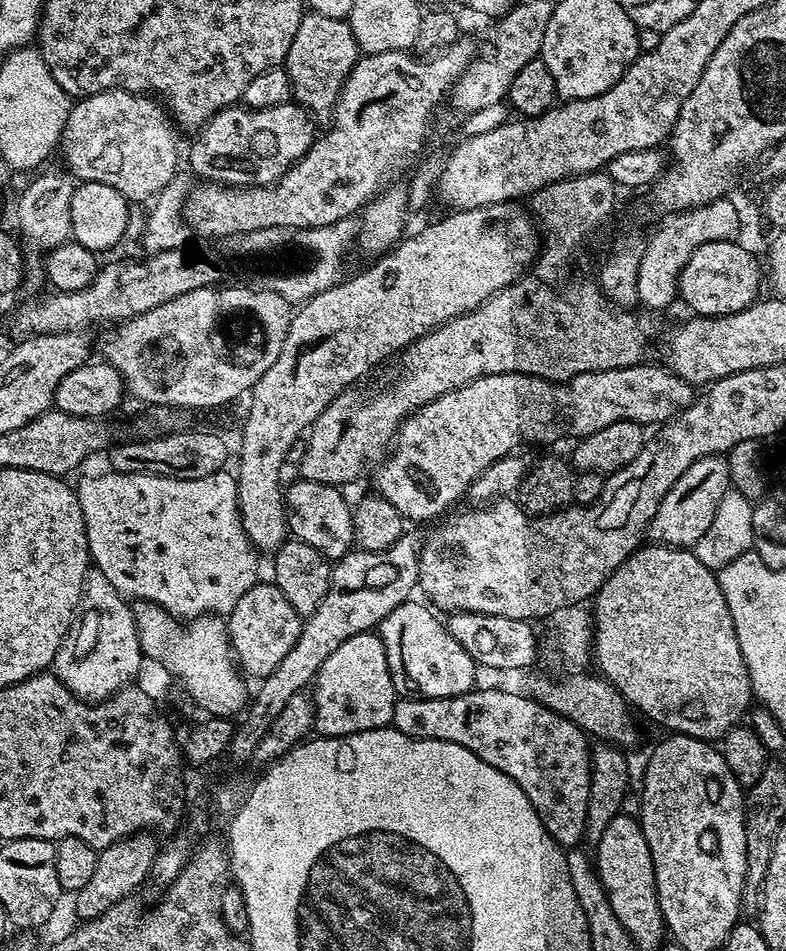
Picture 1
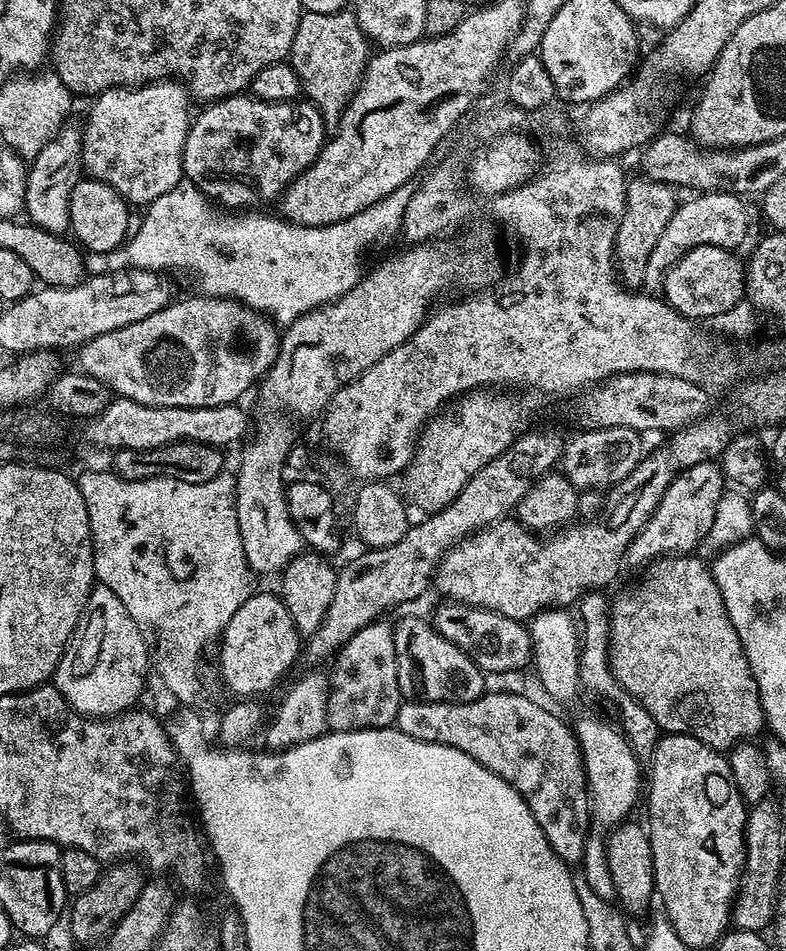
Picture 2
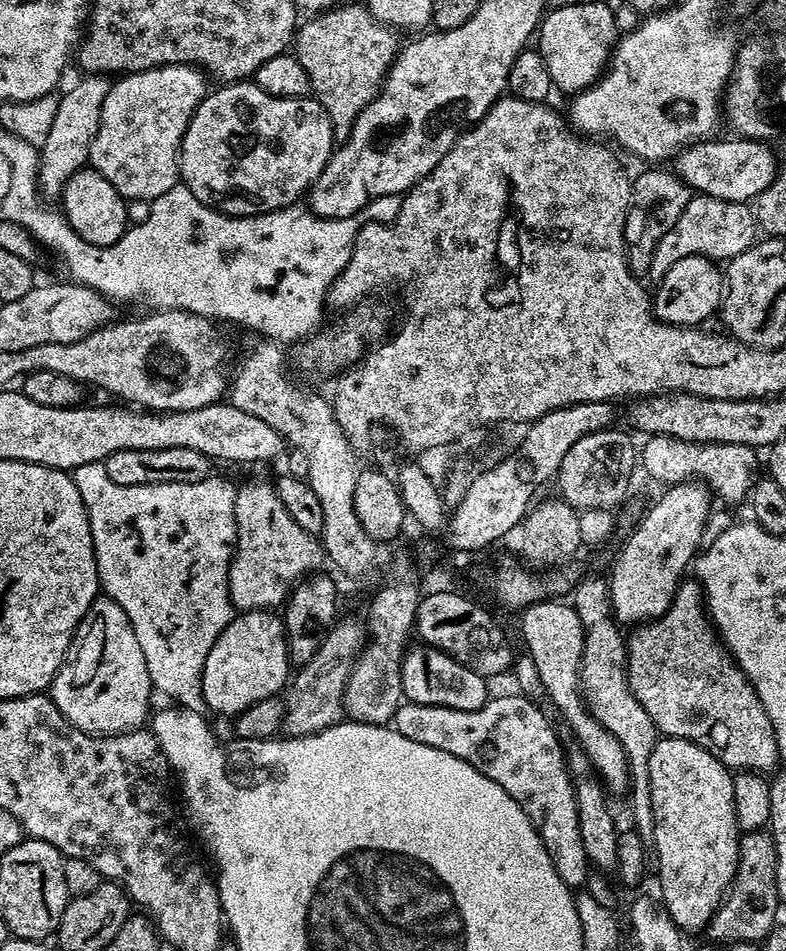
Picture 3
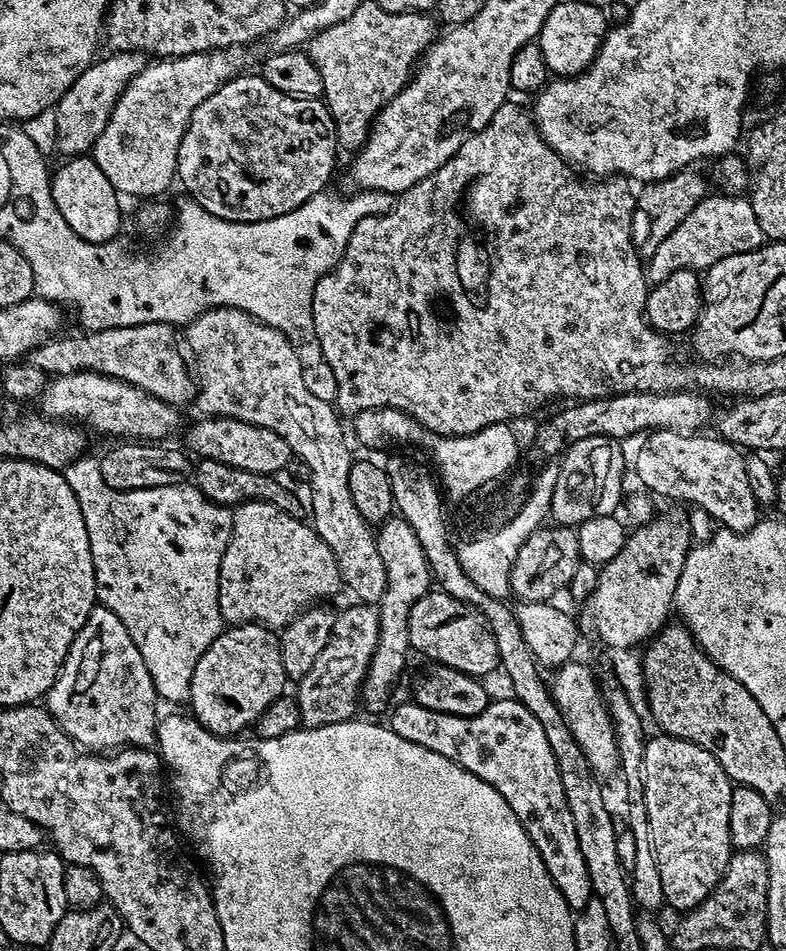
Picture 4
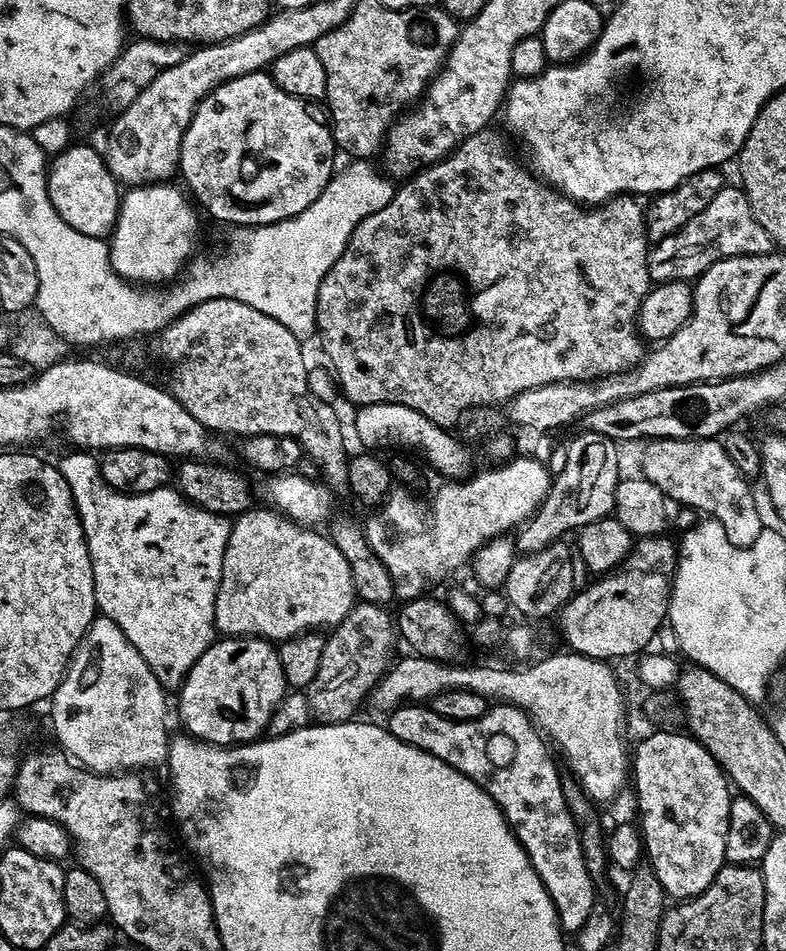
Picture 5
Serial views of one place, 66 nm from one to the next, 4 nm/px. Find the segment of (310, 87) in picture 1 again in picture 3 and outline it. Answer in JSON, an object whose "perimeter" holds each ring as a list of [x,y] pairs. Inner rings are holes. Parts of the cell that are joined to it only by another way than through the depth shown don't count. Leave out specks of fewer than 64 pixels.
{"perimeter":[[[363,3],[344,4],[341,8],[333,6],[299,25],[294,37],[294,55],[298,62],[302,62],[306,74],[310,74],[311,95],[326,110],[333,137],[337,141],[347,140],[358,114],[362,114],[365,106],[379,94],[380,87],[384,85],[384,77],[388,75],[389,68],[396,60],[396,53],[402,47],[401,41],[396,41],[395,35],[397,33],[391,27],[376,21],[371,16],[371,10]]]}

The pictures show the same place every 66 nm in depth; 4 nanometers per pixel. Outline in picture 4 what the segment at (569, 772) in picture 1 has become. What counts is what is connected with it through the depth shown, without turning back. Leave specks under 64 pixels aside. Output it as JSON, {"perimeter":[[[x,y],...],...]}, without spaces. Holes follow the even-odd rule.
{"perimeter":[[[515,698],[493,700],[482,714],[473,716],[442,714],[415,702],[398,704],[390,712],[390,727],[394,734],[406,738],[406,742],[426,746],[426,750],[434,750],[434,754],[442,754],[442,758],[450,758],[450,762],[470,770],[470,774],[482,778],[482,782],[490,782],[490,786],[506,798],[518,822],[522,822],[568,907],[576,914],[582,911],[594,896],[590,874],[578,846],[558,763],[555,762],[554,750],[550,750],[550,742],[546,742],[542,722],[538,722],[538,718],[534,718],[534,714],[530,714],[530,710]]]}

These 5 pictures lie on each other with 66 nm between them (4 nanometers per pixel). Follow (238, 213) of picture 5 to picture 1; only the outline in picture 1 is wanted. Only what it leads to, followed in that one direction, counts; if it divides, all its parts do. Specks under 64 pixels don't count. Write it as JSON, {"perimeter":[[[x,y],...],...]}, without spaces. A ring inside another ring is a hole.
{"perimeter":[[[295,102],[279,104],[273,108],[245,108],[243,106],[224,108],[195,133],[196,141],[188,152],[188,164],[204,182],[226,184],[238,188],[275,184],[287,168],[297,164],[306,154],[306,150],[310,150],[312,141],[318,135],[318,128],[312,125],[311,119],[313,120],[313,117],[308,109],[300,107]]]}

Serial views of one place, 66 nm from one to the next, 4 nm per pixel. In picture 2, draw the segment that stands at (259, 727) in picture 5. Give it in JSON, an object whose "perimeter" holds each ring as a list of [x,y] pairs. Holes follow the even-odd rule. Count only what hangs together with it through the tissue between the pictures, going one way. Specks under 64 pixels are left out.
{"perimeter":[[[253,591],[238,606],[234,618],[224,628],[222,641],[224,645],[220,648],[220,680],[233,692],[236,698],[256,698],[259,692],[268,692],[284,675],[302,652],[302,637],[294,626],[294,618],[290,618],[290,610],[286,610],[284,601],[280,599],[275,591],[256,592]]]}

